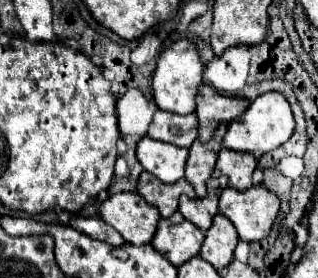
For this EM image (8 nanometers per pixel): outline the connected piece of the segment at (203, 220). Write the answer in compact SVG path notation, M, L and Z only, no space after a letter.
M225 175L221 177L211 177L207 181L207 195L205 197L197 197L197 199L189 199L189 197L181 197L179 199L179 211L187 221L193 221L203 233L211 227L213 217L217 215L217 203L219 203L219 195L221 191L229 185L229 179Z

